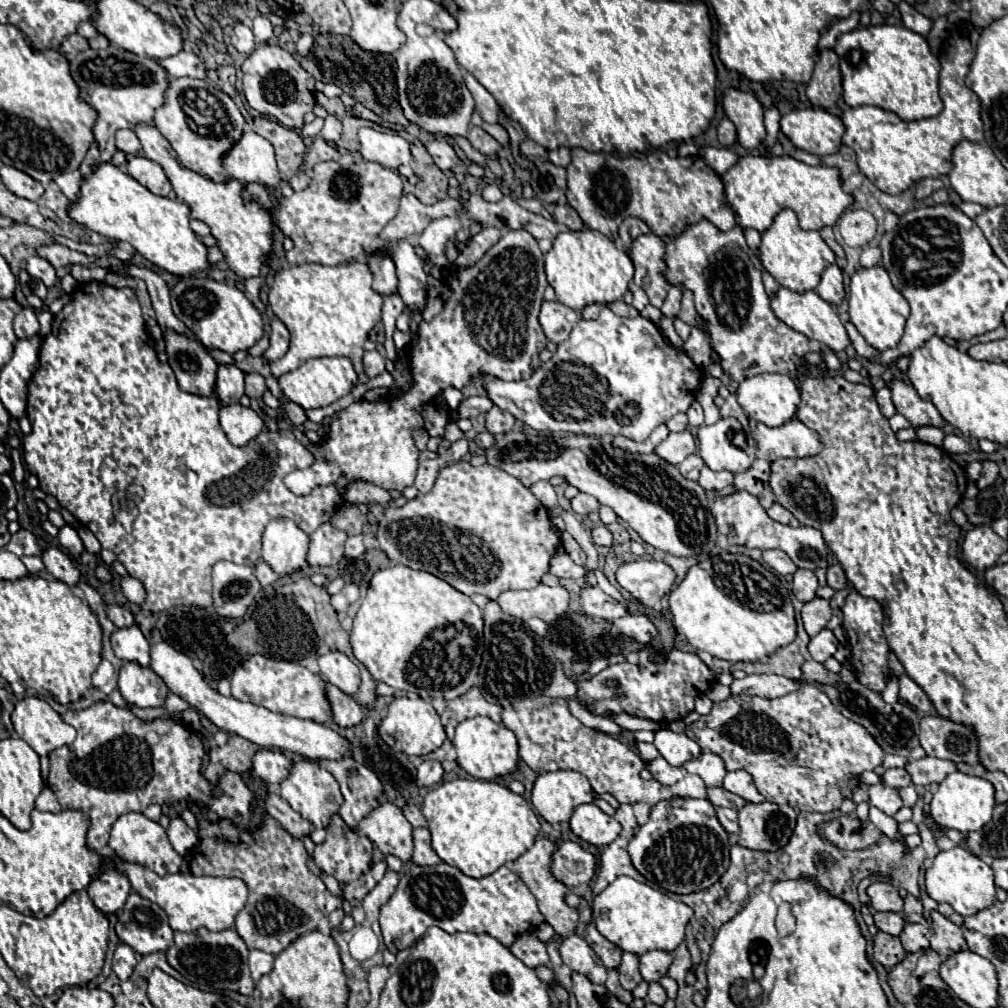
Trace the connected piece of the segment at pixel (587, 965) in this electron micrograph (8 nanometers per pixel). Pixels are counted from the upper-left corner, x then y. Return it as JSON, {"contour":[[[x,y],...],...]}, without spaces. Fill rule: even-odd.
{"contour":[[[571,935],[571,937],[563,939],[559,953],[563,957],[563,963],[567,967],[571,967],[575,973],[585,975],[593,983],[605,983],[607,969],[583,937]]]}

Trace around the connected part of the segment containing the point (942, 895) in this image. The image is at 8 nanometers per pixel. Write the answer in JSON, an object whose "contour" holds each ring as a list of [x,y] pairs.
{"contour":[[[961,845],[937,853],[931,867],[925,871],[925,887],[931,899],[935,899],[937,903],[949,903],[963,917],[969,917],[995,903],[993,869]]]}

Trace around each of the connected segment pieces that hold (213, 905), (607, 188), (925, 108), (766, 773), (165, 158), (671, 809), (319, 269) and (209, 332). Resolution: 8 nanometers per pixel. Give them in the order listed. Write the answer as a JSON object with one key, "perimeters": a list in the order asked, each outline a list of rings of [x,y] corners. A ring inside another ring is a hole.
{"perimeters":[[[[111,855],[113,861],[117,861],[119,869],[127,873],[133,891],[139,893],[141,897],[157,903],[169,917],[169,925],[173,931],[183,931],[183,933],[193,933],[201,927],[209,931],[223,931],[231,929],[235,925],[237,913],[245,907],[249,889],[241,879],[227,879],[227,877],[195,877],[195,875],[167,875],[159,877],[157,873],[141,867],[141,865],[131,865],[121,861],[119,857]]],[[[585,149],[571,151],[571,163],[567,165],[567,203],[579,213],[583,223],[611,239],[617,237],[617,229],[623,219],[641,219],[651,233],[659,237],[675,237],[685,231],[685,227],[697,221],[711,221],[721,231],[729,231],[735,225],[733,211],[723,203],[723,183],[719,175],[701,157],[667,157],[663,151],[653,151],[645,157],[617,157],[611,153],[589,153]]],[[[871,25],[863,29],[849,31],[839,37],[835,45],[835,53],[839,55],[839,65],[843,73],[843,99],[851,107],[859,105],[875,105],[887,111],[897,113],[903,121],[917,121],[925,117],[935,117],[943,109],[943,101],[939,97],[939,59],[931,53],[929,43],[923,35],[895,25]]],[[[805,681],[801,685],[803,687],[799,691],[777,699],[731,695],[725,701],[715,703],[711,713],[701,715],[695,723],[687,725],[685,735],[699,743],[703,751],[719,755],[727,771],[747,771],[767,801],[777,805],[791,805],[795,811],[837,811],[841,801],[851,797],[851,791],[857,787],[861,773],[881,765],[885,753],[861,725],[843,717],[819,687]]],[[[137,123],[133,127],[135,135],[141,141],[143,153],[147,159],[159,163],[167,175],[167,179],[173,185],[175,195],[189,205],[191,219],[199,219],[209,225],[211,235],[217,239],[217,247],[223,251],[225,261],[229,269],[239,277],[239,279],[251,279],[259,277],[261,267],[265,265],[267,259],[273,255],[273,219],[271,213],[259,203],[259,201],[245,201],[243,191],[245,185],[237,179],[227,179],[227,181],[209,181],[209,177],[201,177],[201,173],[193,173],[191,169],[185,169],[175,151],[171,149],[169,141],[159,133],[155,125],[147,123]]],[[[677,797],[659,801],[649,821],[637,829],[629,843],[629,855],[635,869],[651,883],[671,893],[695,893],[711,887],[729,867],[729,835],[715,817],[709,799]]],[[[305,263],[281,269],[275,275],[269,289],[269,307],[291,335],[289,351],[269,363],[276,379],[313,357],[349,357],[356,373],[364,372],[363,343],[373,325],[381,321],[383,307],[383,297],[373,291],[371,279],[373,275],[365,263],[343,263],[335,267]]],[[[183,277],[171,289],[173,313],[195,333],[195,337],[207,347],[225,353],[237,353],[253,347],[263,335],[263,319],[245,293],[237,287],[213,281],[209,277]]]]}

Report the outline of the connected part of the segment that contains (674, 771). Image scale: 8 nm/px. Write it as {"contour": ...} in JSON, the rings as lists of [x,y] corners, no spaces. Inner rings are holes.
{"contour":[[[657,757],[655,761],[651,761],[649,771],[653,779],[657,779],[663,785],[675,785],[677,781],[683,779],[683,771],[679,767],[671,767],[663,757]]]}

